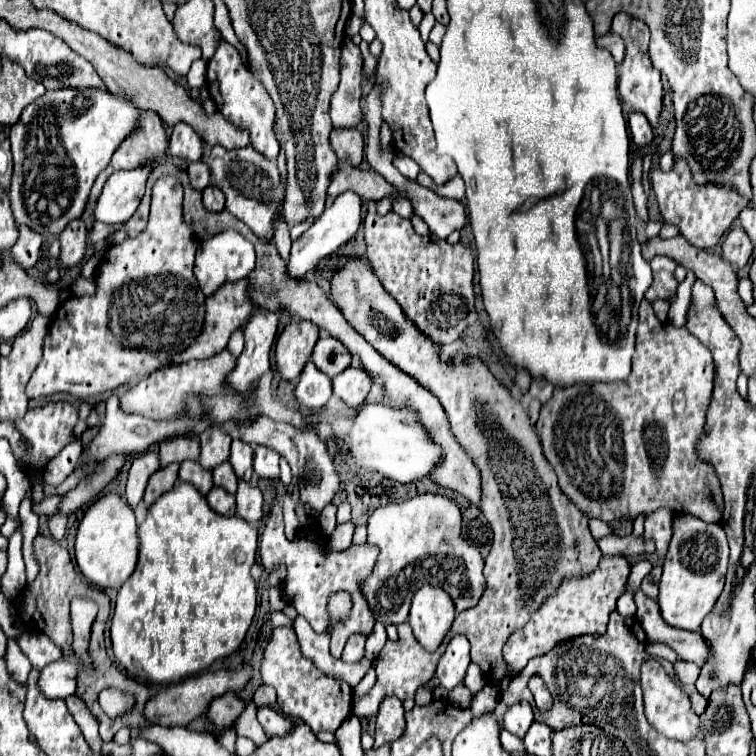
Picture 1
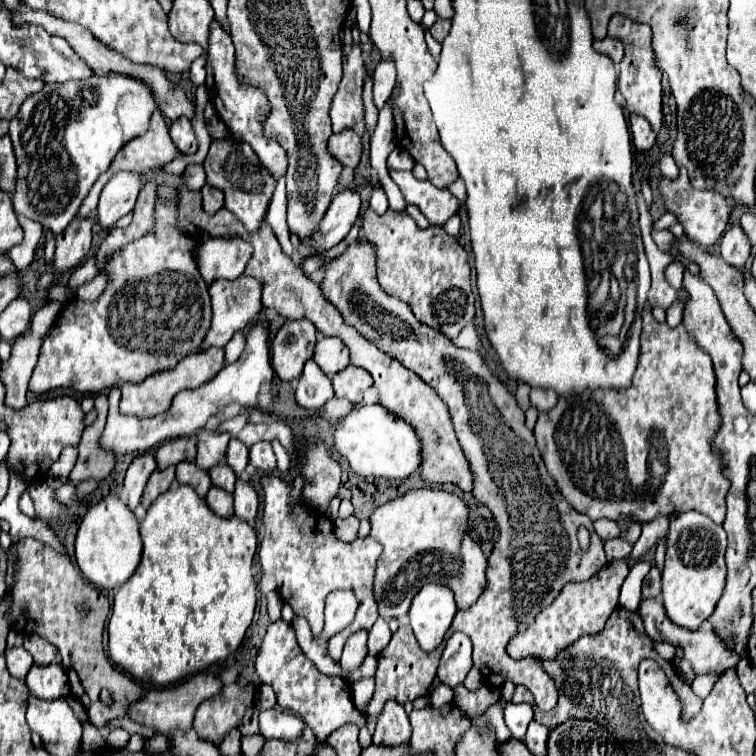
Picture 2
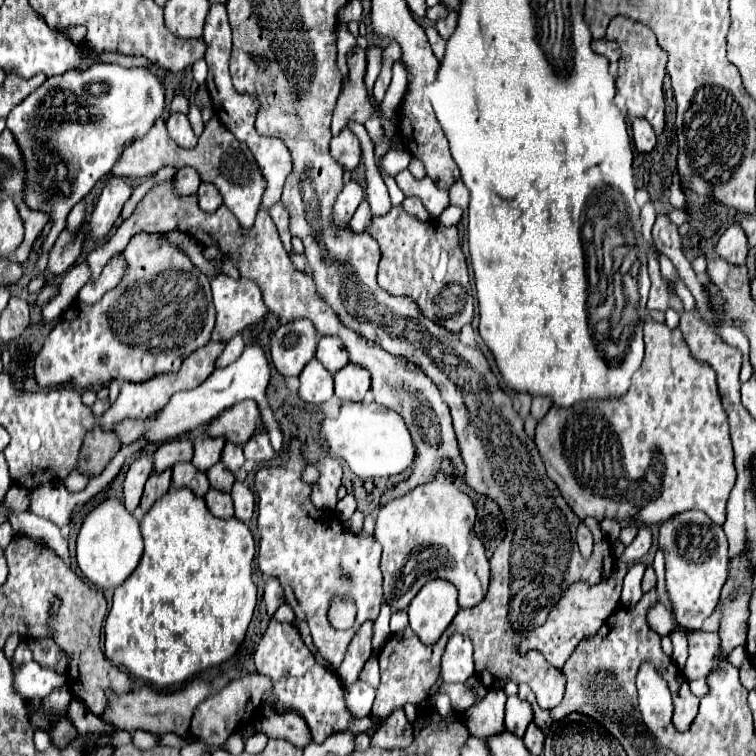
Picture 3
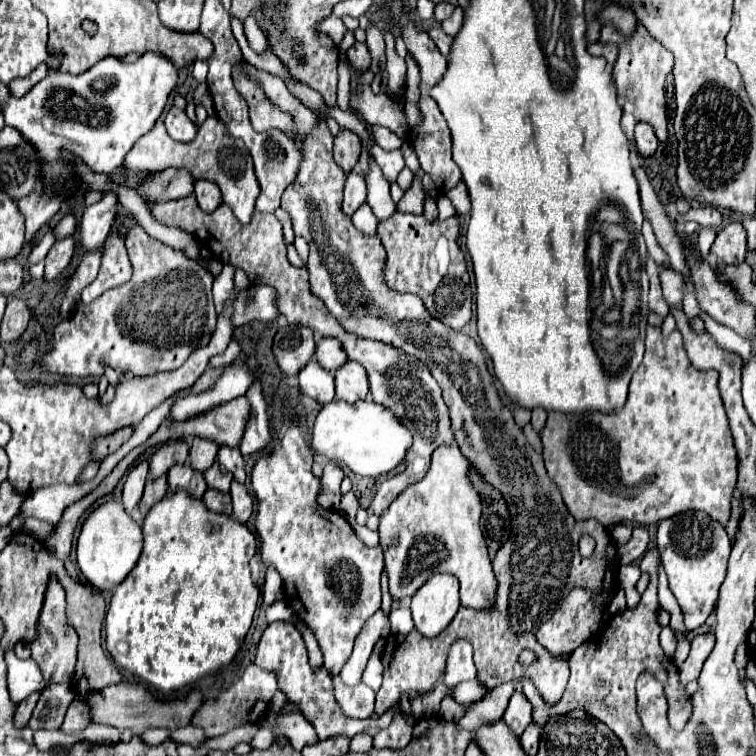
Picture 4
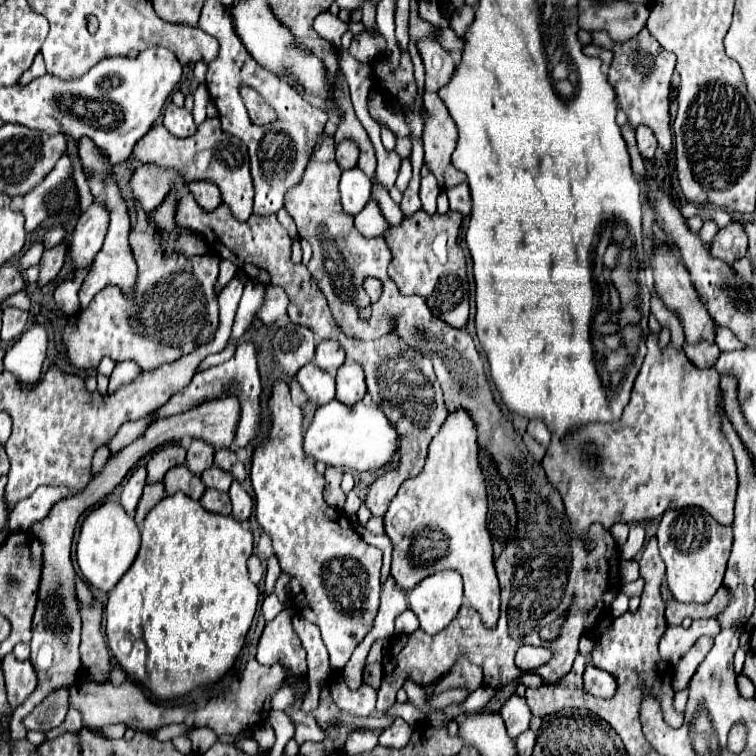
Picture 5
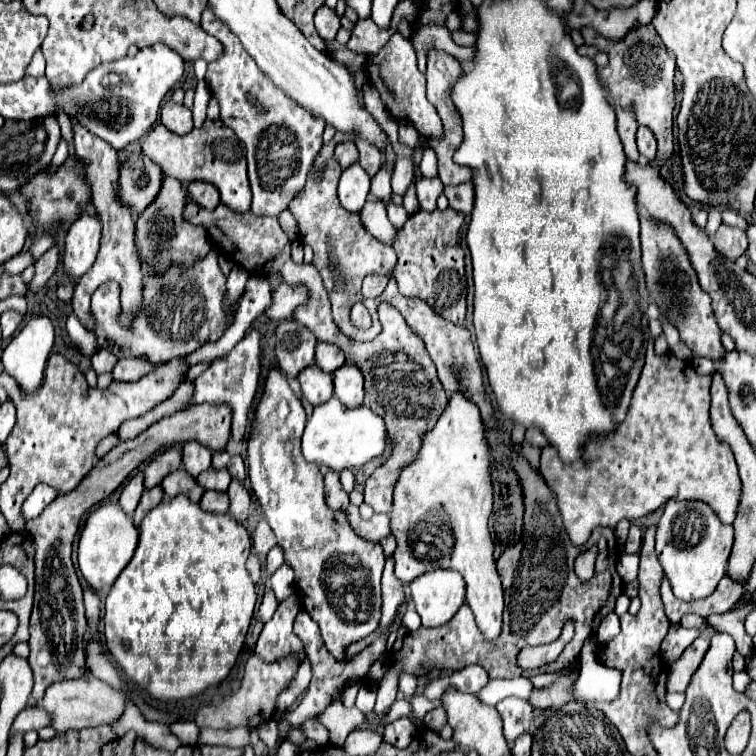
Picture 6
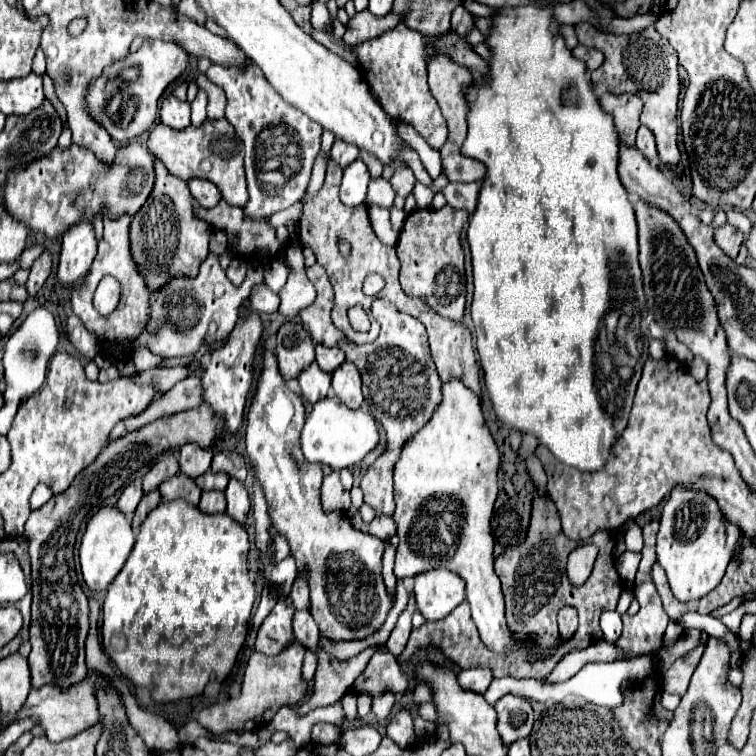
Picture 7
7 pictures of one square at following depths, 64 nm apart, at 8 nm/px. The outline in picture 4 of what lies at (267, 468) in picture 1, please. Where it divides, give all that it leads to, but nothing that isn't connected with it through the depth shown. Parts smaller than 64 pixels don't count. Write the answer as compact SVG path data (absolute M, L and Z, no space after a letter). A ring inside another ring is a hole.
M254 380L246 392L246 400L250 402L250 418L246 422L246 430L240 442L242 456L254 454L262 450L270 442L270 430L268 430L268 414L266 414L266 402L262 396L262 386L258 380Z

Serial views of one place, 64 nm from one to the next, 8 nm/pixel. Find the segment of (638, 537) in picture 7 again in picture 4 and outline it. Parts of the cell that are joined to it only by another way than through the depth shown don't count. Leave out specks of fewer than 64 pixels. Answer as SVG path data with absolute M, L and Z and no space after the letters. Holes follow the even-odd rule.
M636 526L636 528L632 530L630 542L624 544L624 546L626 546L626 554L624 554L624 546L618 548L618 558L620 558L620 562L622 562L622 564L630 564L630 562L638 560L638 558L646 552L648 542L650 542L648 530L642 528L642 526Z

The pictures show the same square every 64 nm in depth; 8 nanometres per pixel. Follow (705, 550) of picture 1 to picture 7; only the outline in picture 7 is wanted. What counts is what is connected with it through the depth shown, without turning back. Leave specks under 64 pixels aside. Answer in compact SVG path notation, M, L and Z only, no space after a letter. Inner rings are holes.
M676 486L662 508L656 544L658 562L668 574L672 594L678 600L688 602L702 598L710 590L714 590L732 560L738 538L740 526L726 520L726 516L718 508L718 502L710 494L686 486Z

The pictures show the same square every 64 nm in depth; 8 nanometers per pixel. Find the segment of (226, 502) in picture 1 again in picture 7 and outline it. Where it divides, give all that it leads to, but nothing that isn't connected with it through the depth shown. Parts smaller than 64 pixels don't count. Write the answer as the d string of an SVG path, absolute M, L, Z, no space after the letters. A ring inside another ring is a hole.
M202 492L202 498L200 498L200 504L198 508L204 512L204 514L218 514L218 512L226 512L226 498L224 498L224 492Z

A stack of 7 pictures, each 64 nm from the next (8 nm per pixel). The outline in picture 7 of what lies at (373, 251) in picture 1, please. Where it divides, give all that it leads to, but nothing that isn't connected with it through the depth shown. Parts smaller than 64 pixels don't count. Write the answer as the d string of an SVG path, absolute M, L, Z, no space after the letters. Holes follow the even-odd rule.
M444 206L440 210L434 208L416 208L414 212L408 214L400 238L396 244L398 250L398 260L402 264L400 270L400 284L408 296L422 298L432 310L438 314L460 322L464 314L464 300L466 300L466 276L464 276L464 250L460 244L460 234L464 230L464 224L468 222L468 212L466 210L456 210L452 206Z

